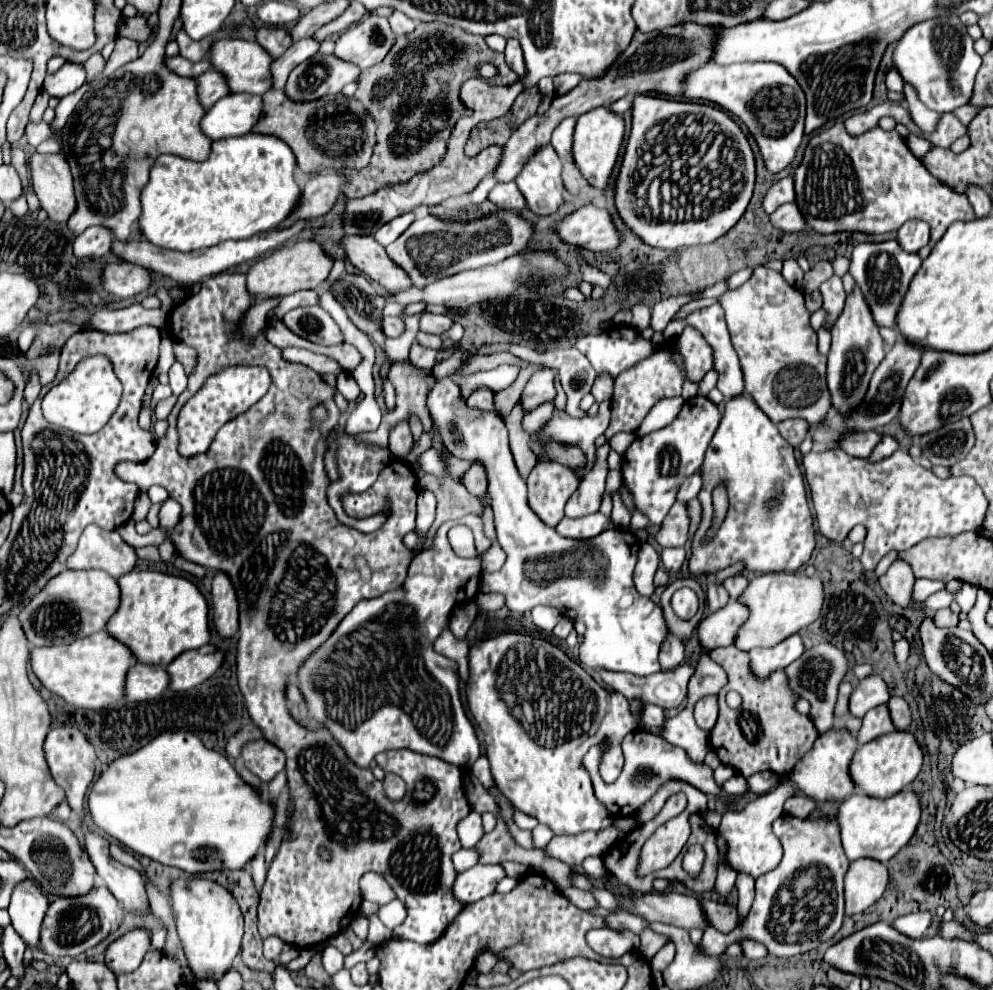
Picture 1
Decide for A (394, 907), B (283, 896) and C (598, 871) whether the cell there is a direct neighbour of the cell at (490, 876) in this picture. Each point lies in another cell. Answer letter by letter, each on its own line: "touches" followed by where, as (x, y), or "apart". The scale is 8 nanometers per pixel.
A: apart
B: touches (454, 893)
C: apart

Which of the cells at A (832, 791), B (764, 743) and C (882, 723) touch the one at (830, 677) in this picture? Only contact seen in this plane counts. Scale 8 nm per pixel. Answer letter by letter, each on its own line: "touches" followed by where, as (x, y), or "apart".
A: touches (827, 730)
B: touches (789, 684)
C: apart

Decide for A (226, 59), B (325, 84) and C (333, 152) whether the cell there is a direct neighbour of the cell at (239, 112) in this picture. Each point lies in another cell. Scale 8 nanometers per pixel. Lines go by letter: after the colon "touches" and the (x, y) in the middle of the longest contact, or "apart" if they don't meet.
A: touches (247, 93)
B: apart
C: touches (262, 112)

